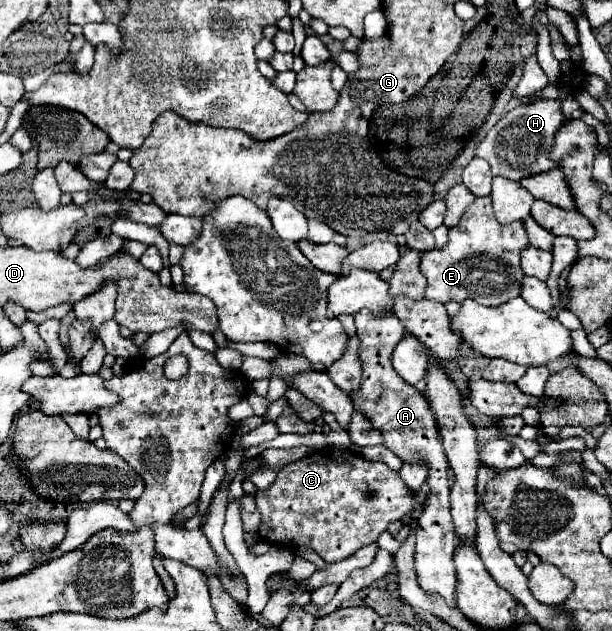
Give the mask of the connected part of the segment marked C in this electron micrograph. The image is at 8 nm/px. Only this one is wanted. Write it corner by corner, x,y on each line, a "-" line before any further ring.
335,447
319,449
295,463
285,465
269,489
255,493
255,501
261,513
257,533
263,541
275,545
289,543
291,549
309,547
329,563
347,559
359,547
375,543
377,537
389,527
389,523
399,521
403,515
407,515
407,511
419,507
417,495
407,495
407,487
403,487
399,473
391,471
381,461
369,461
355,455
351,449

